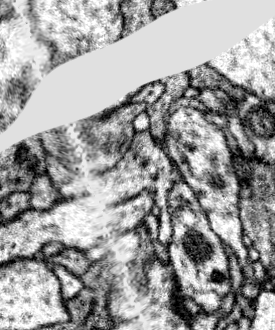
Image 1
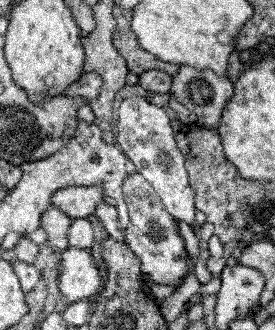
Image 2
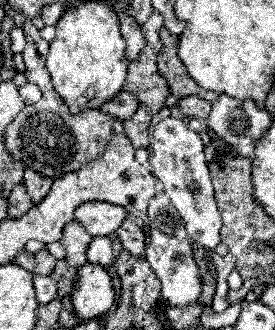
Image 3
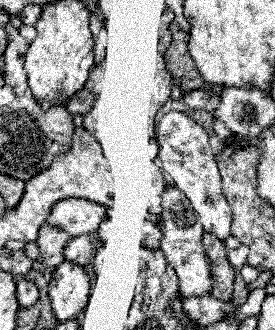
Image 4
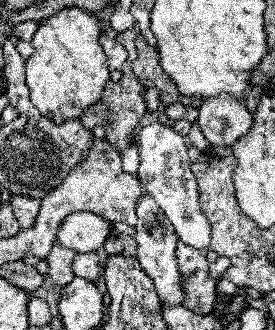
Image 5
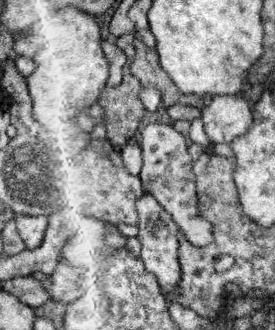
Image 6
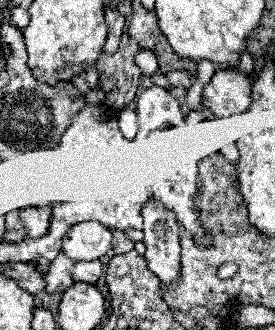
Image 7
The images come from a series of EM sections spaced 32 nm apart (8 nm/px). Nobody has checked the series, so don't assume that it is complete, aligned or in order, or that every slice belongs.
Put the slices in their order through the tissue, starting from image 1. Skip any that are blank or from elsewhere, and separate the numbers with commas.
1, 2, 3, 4, 5, 6, 7

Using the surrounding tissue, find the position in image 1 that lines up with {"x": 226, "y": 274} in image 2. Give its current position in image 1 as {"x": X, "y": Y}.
{"x": 264, "y": 300}

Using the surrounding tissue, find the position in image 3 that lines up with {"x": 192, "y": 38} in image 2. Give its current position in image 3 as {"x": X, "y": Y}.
{"x": 237, "y": 69}

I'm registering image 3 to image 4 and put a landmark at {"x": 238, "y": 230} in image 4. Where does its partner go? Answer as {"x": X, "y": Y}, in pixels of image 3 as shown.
{"x": 228, "y": 238}

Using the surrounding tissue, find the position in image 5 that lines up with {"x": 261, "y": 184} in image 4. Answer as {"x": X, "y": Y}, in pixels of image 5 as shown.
{"x": 242, "y": 196}

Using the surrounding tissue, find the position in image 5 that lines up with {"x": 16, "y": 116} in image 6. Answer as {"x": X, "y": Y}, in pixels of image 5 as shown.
{"x": 14, "y": 100}

